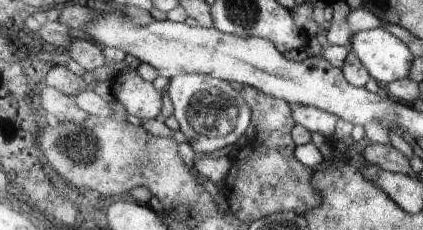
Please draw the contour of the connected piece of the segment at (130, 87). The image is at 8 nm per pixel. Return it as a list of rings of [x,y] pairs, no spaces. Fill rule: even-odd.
[[[137,70],[114,76],[111,88],[114,97],[119,104],[123,104],[128,114],[141,120],[160,116],[163,93],[153,83],[145,82]]]

